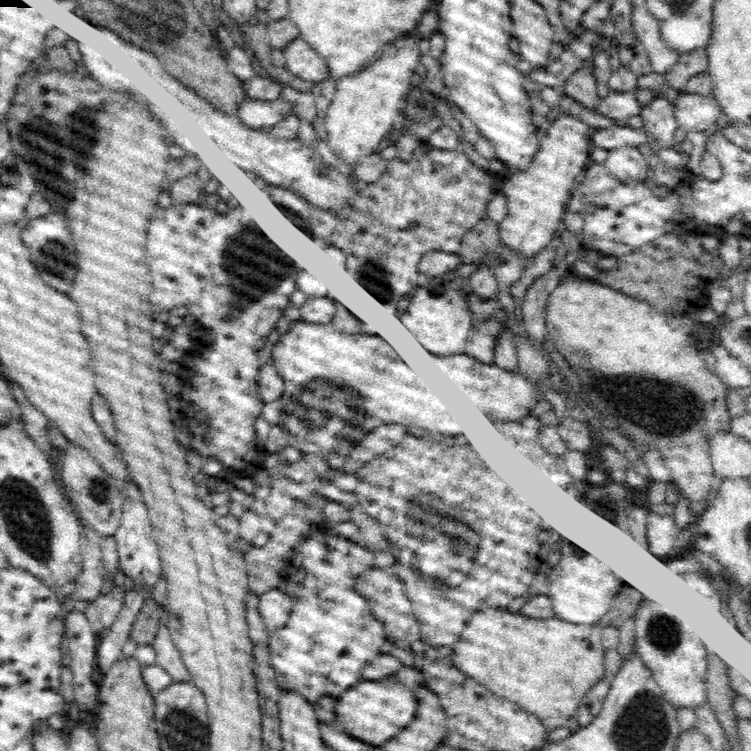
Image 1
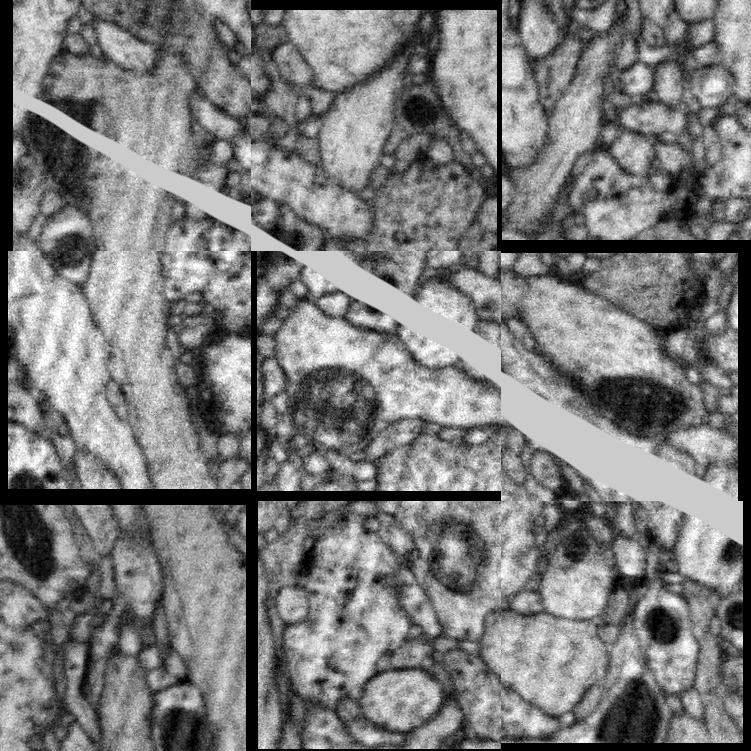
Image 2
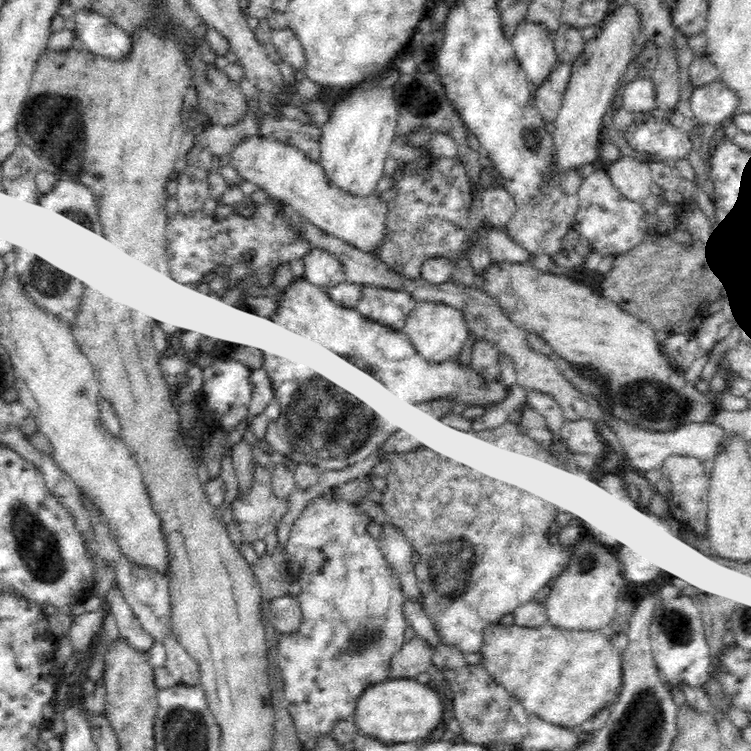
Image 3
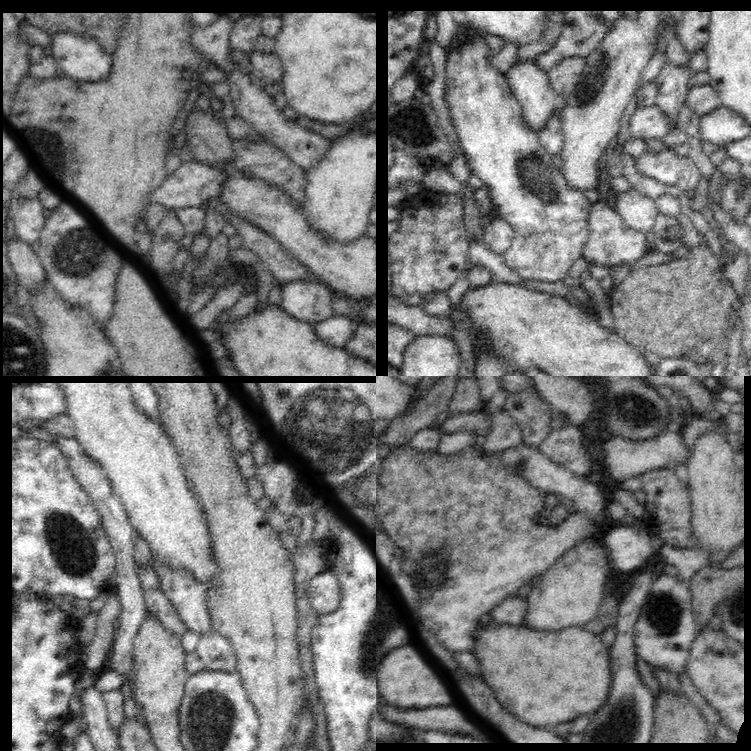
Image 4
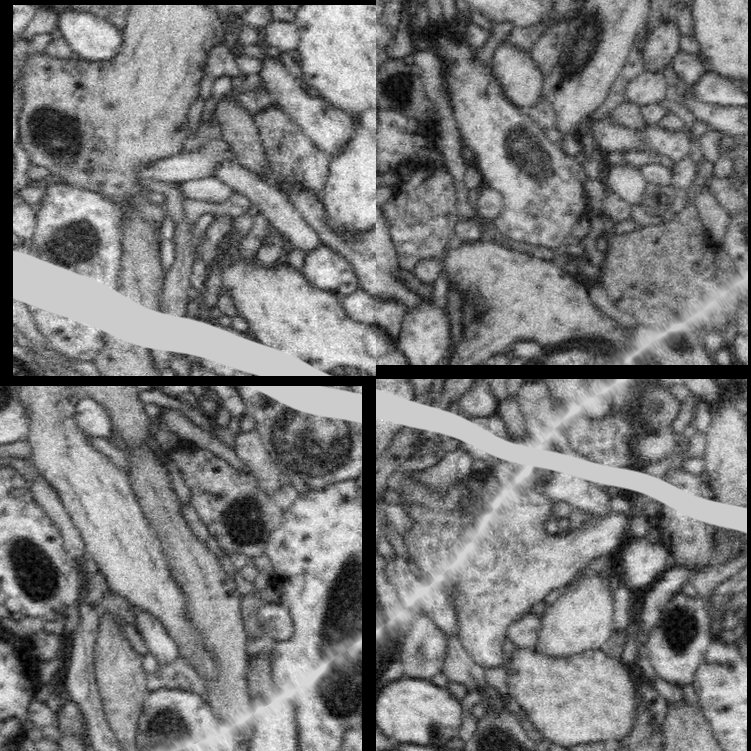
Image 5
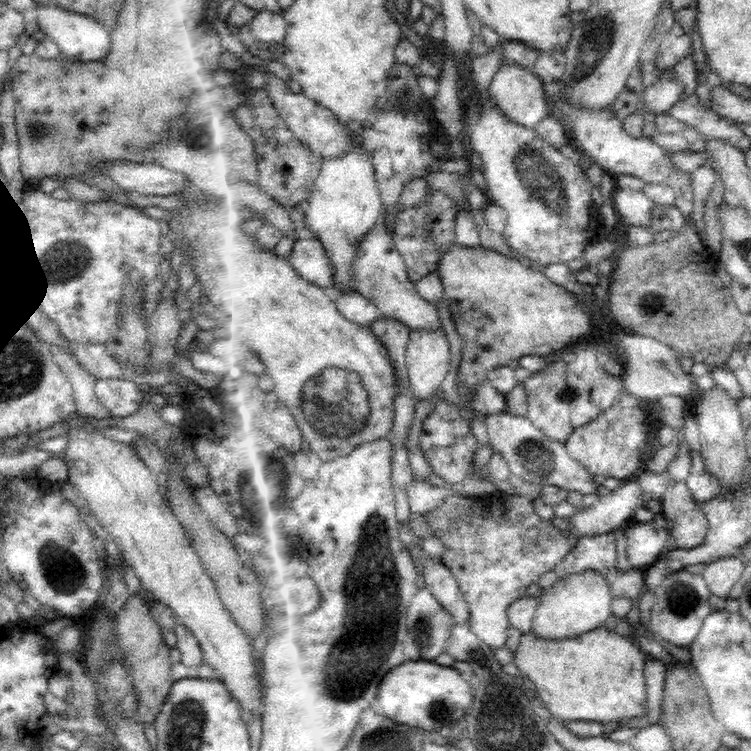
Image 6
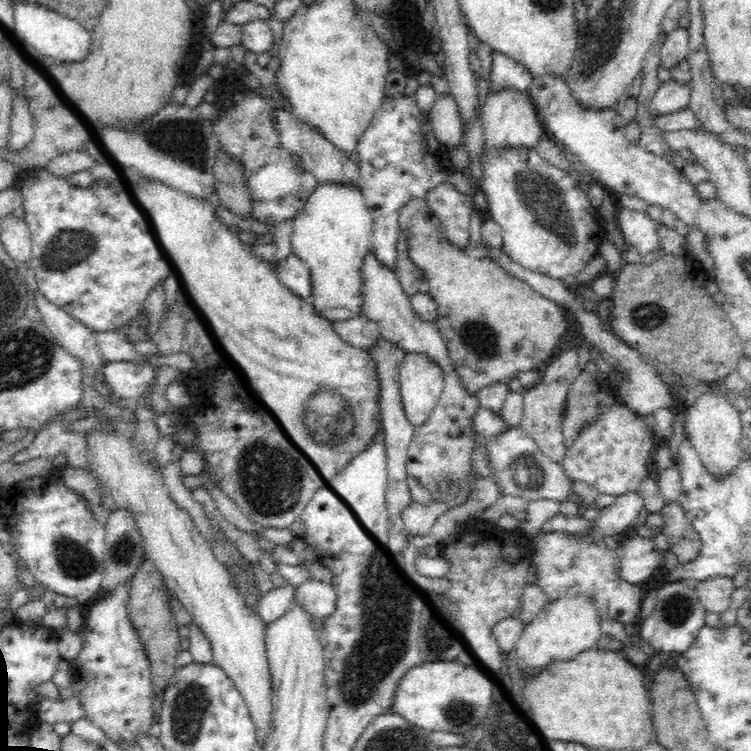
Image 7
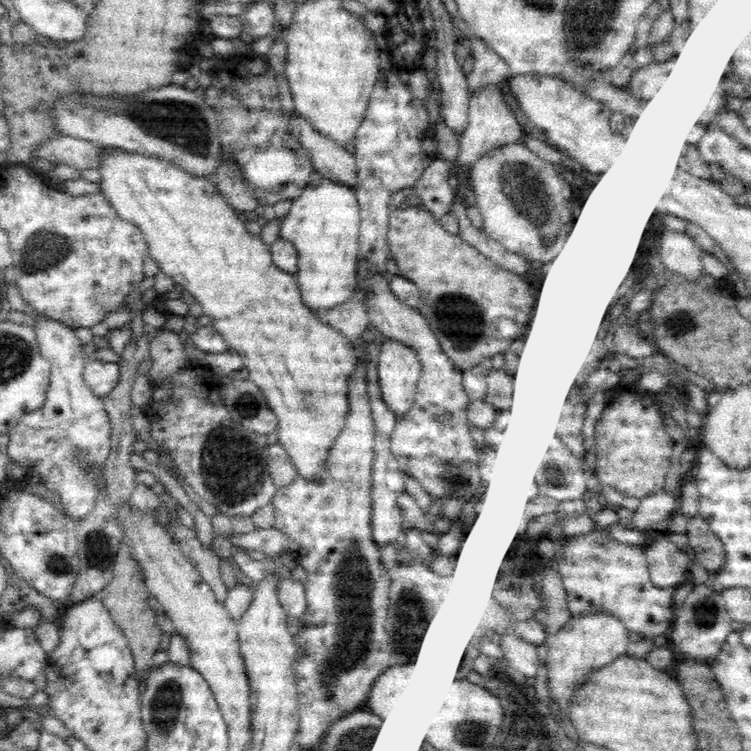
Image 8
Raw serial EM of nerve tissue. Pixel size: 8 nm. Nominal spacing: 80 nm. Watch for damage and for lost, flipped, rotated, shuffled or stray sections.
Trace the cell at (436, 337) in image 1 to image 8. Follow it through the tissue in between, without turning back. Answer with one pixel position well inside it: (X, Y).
(399, 369)

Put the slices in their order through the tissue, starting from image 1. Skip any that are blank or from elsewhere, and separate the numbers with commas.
1, 2, 3, 4, 5, 6, 7, 8

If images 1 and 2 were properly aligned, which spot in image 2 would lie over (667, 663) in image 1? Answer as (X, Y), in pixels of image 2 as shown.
(662, 656)

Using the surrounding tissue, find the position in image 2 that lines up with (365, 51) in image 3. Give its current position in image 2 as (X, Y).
(362, 62)

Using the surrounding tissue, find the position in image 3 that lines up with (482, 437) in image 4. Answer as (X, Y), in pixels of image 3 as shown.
(507, 424)

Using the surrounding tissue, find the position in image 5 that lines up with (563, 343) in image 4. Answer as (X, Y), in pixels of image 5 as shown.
(552, 306)

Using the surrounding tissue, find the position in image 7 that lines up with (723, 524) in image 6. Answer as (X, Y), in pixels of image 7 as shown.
(719, 536)

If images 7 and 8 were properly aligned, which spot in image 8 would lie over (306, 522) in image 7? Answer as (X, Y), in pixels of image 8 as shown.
(269, 513)

